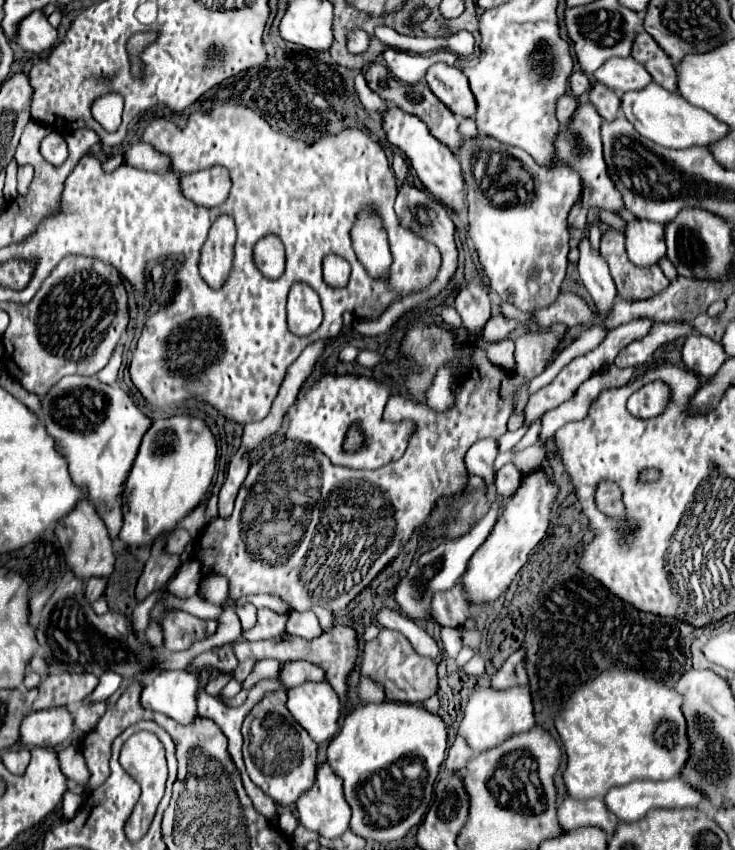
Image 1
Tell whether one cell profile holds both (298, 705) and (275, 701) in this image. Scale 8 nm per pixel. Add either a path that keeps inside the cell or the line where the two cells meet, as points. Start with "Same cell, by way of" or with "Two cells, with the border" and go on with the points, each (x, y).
Two cells, with the border (286, 690), (286, 706), (288, 710), (297, 720), (297, 723), (310, 735), (310, 738), (319, 745)

